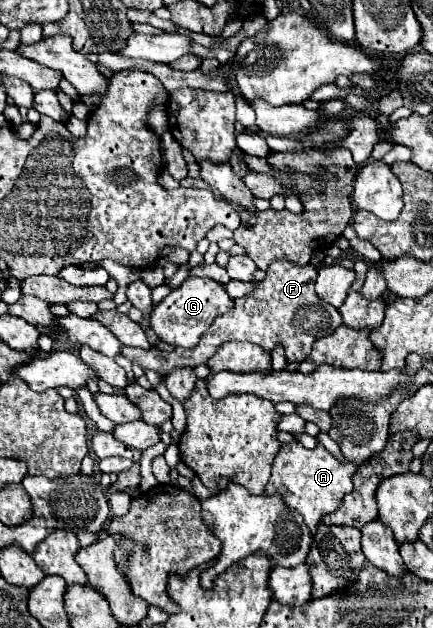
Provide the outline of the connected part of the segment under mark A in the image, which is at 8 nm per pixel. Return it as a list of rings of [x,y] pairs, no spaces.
[[[299,442],[283,444],[275,456],[275,462],[271,468],[271,478],[265,486],[265,492],[275,494],[275,492],[281,492],[281,488],[285,488],[283,502],[305,518],[305,524],[311,532],[317,532],[317,524],[321,522],[321,518],[325,514],[335,512],[341,506],[343,496],[353,490],[353,482],[351,482],[353,472],[357,472],[357,470],[351,462],[341,464],[321,444],[315,450],[307,450]]]

